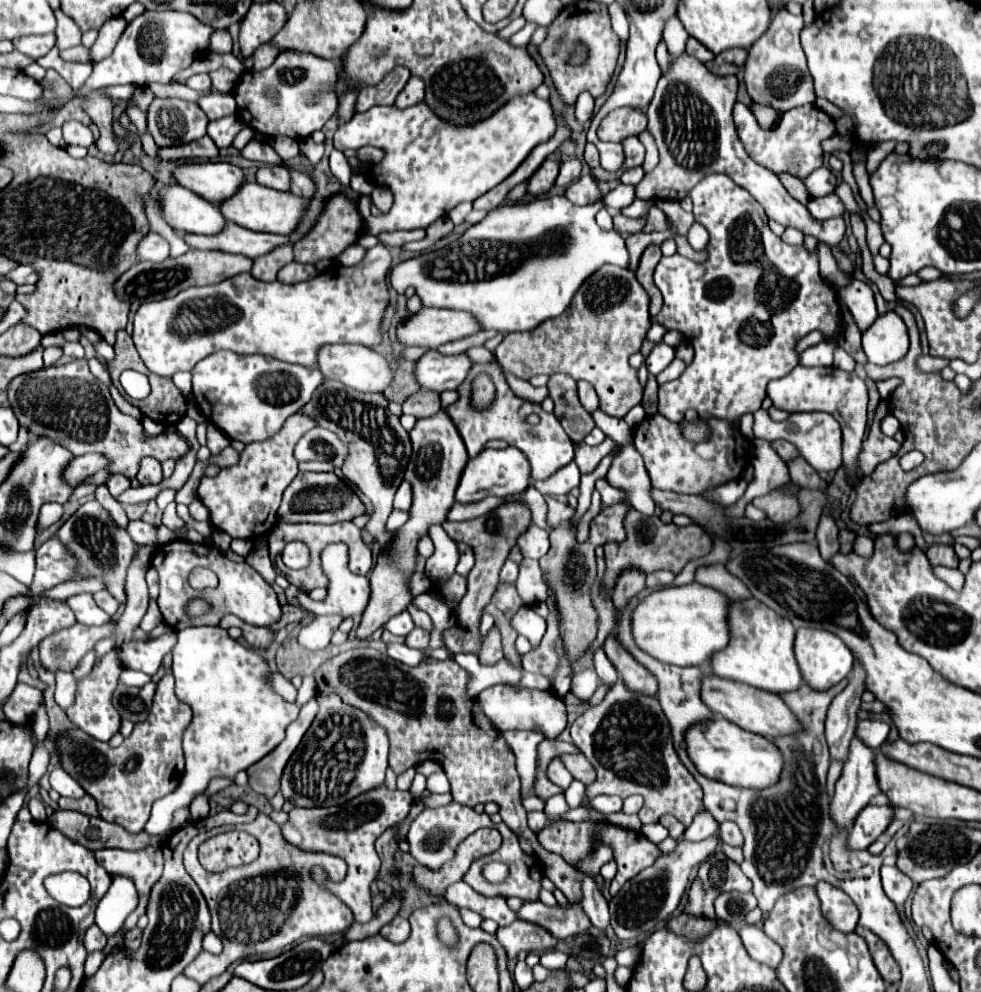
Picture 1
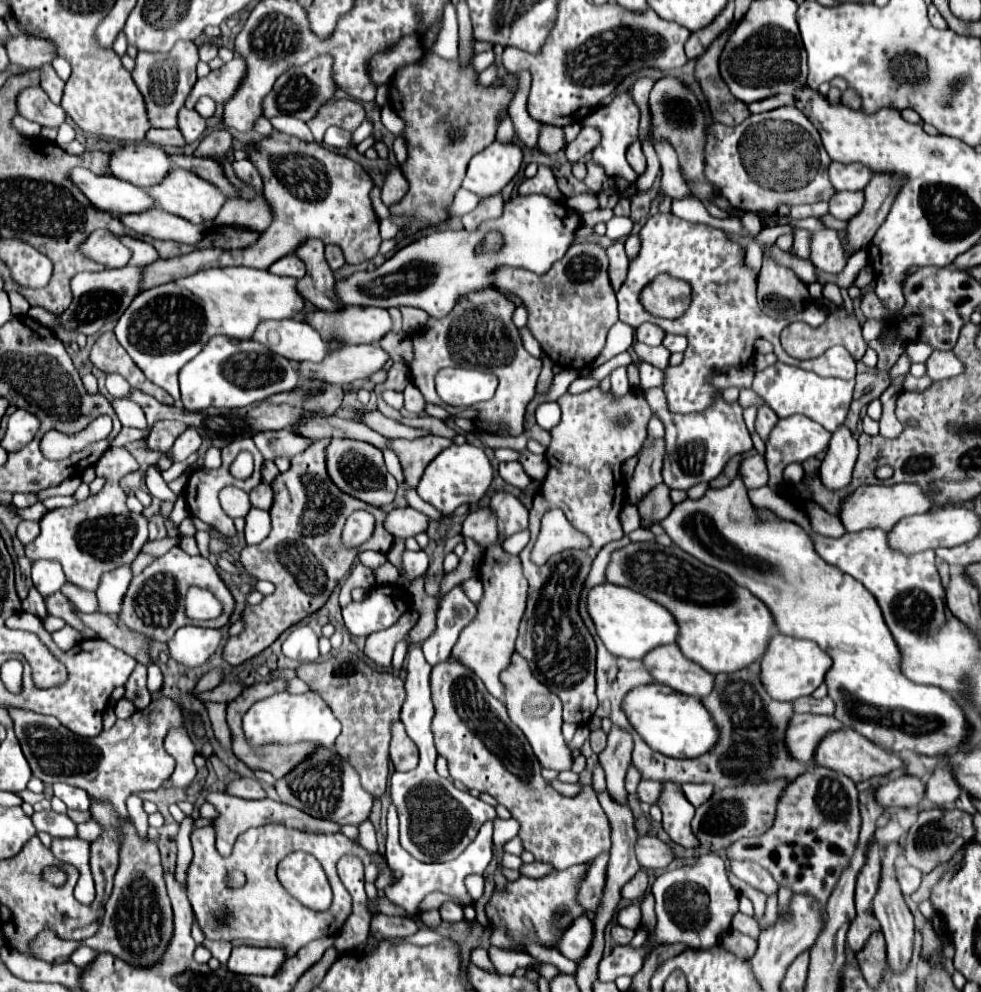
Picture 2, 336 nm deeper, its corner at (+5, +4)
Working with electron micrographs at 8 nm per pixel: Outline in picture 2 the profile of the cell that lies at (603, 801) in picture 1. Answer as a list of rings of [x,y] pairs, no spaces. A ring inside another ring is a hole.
[[[642,779],[640,781],[640,785],[636,787],[636,791],[634,791],[634,797],[638,799],[638,801],[646,801],[646,803],[654,803],[656,799],[658,799],[658,793],[660,793],[660,783],[658,781],[652,781],[652,779]]]

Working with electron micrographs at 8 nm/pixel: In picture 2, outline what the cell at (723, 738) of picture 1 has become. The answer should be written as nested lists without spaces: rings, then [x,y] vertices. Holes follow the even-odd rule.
[[[652,683],[630,691],[622,709],[626,709],[626,715],[640,737],[654,751],[660,751],[668,757],[694,759],[712,751],[718,745],[718,723],[706,711],[702,701],[674,693],[674,689],[666,689],[666,685]]]

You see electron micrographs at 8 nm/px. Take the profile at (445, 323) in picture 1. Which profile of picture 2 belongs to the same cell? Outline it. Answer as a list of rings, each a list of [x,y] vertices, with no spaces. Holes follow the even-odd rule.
[[[350,305],[338,313],[314,311],[308,315],[308,323],[322,331],[324,341],[330,341],[330,333],[338,333],[338,337],[342,337],[348,345],[380,343],[394,325],[386,309],[358,305]]]

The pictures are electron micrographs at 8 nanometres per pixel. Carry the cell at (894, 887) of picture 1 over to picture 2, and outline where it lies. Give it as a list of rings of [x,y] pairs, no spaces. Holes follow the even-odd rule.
[[[900,865],[896,867],[896,879],[900,883],[900,889],[904,895],[912,895],[914,891],[918,891],[920,881],[922,881],[922,873],[910,865]]]

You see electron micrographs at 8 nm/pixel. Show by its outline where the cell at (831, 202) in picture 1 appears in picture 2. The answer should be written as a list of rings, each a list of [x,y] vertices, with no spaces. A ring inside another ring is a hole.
[[[840,191],[830,199],[830,215],[848,221],[854,213],[862,209],[862,191]]]

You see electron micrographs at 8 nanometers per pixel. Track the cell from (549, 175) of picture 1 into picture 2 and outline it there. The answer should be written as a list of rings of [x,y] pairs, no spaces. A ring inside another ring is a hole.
[[[540,165],[538,167],[538,173],[532,179],[524,179],[524,183],[518,187],[518,193],[520,195],[540,193],[540,195],[546,195],[546,197],[554,197],[554,201],[560,201],[562,199],[562,193],[560,193],[560,189],[556,185],[554,173],[546,165]]]

